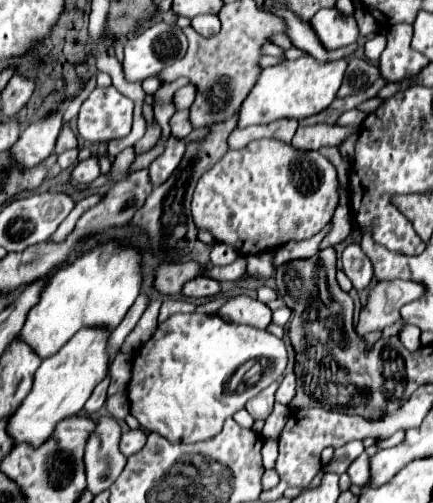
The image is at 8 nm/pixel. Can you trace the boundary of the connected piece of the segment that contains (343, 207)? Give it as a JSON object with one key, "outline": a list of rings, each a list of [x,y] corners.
{"outline":[[[342,195],[338,197],[338,205],[336,205],[336,211],[334,211],[334,217],[330,223],[332,223],[332,229],[322,239],[320,249],[336,247],[336,245],[344,243],[352,231],[352,211],[350,211],[348,201]]]}

